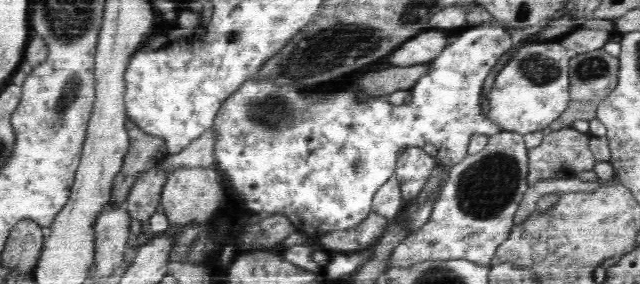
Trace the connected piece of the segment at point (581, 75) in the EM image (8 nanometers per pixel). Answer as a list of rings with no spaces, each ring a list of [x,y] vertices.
[[[596,48],[594,52],[575,54],[570,59],[568,70],[570,79],[568,109],[547,126],[548,130],[557,131],[570,127],[576,120],[590,121],[597,118],[599,105],[616,88],[619,75],[619,57],[604,52],[603,48]]]

